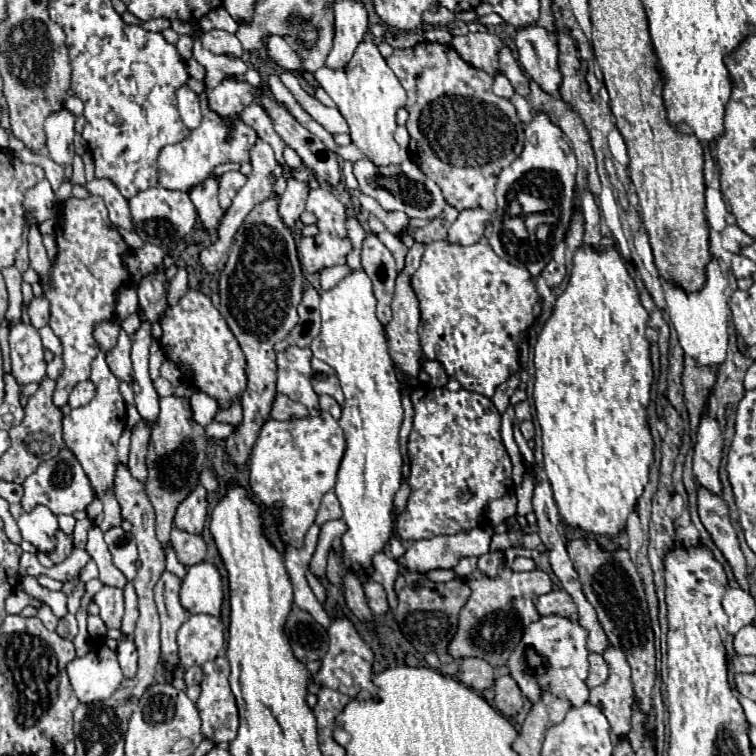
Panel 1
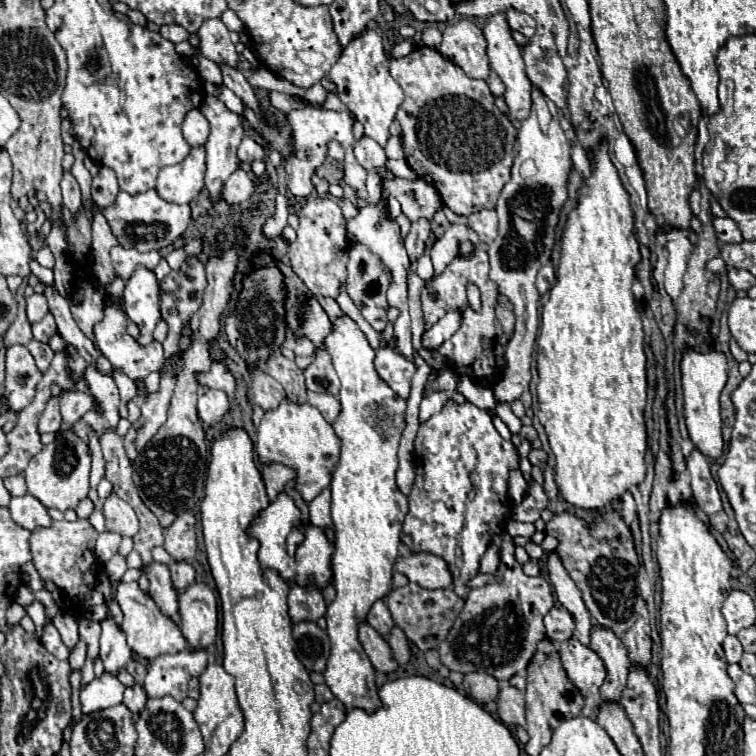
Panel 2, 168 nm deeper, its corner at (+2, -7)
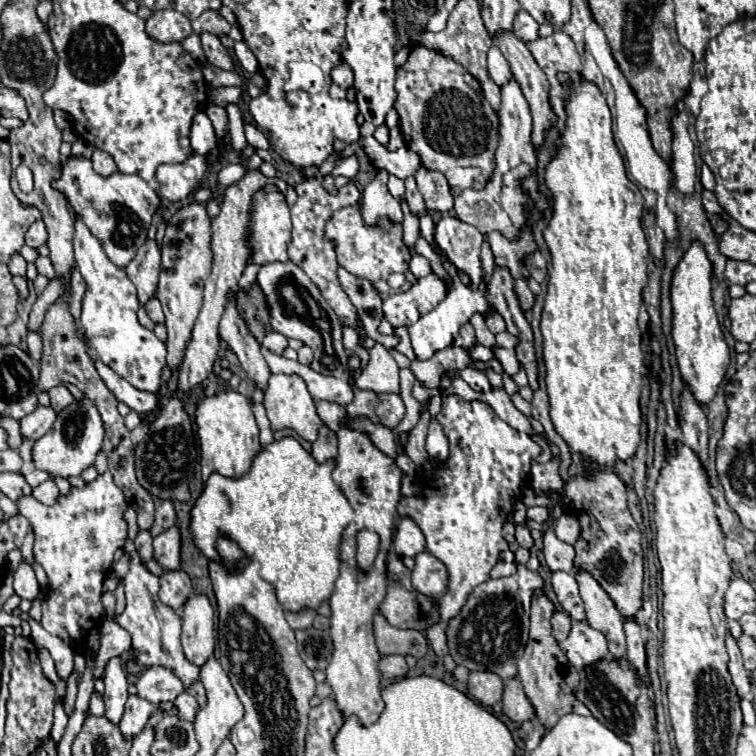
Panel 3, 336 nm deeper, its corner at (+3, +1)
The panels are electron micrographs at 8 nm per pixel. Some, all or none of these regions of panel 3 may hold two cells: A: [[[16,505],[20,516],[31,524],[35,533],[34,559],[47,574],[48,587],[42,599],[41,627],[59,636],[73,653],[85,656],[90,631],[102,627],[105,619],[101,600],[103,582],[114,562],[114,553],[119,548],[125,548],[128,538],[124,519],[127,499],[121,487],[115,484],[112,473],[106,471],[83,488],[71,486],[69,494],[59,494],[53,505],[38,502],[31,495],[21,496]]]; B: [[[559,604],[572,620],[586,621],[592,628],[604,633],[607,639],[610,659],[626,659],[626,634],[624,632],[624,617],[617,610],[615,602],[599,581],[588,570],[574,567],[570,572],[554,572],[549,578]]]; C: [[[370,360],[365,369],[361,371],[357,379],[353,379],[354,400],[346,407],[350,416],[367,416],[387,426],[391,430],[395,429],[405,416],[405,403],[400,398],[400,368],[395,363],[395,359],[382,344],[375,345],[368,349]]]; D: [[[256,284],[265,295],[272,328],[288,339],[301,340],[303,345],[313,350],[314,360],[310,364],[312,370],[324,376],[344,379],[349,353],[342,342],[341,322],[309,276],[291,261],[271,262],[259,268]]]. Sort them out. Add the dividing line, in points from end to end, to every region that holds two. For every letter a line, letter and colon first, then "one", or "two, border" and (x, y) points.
A: one
B: two, border (572, 572), (584, 606), (586, 620)
C: two, border (354, 387), (378, 393), (388, 392), (399, 395)
D: one

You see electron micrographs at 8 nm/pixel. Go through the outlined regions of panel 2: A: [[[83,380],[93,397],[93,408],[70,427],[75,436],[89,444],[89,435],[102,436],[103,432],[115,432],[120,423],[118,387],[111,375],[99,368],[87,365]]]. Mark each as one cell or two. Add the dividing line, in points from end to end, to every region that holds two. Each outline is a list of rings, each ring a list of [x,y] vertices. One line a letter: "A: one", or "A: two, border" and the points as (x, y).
A: one

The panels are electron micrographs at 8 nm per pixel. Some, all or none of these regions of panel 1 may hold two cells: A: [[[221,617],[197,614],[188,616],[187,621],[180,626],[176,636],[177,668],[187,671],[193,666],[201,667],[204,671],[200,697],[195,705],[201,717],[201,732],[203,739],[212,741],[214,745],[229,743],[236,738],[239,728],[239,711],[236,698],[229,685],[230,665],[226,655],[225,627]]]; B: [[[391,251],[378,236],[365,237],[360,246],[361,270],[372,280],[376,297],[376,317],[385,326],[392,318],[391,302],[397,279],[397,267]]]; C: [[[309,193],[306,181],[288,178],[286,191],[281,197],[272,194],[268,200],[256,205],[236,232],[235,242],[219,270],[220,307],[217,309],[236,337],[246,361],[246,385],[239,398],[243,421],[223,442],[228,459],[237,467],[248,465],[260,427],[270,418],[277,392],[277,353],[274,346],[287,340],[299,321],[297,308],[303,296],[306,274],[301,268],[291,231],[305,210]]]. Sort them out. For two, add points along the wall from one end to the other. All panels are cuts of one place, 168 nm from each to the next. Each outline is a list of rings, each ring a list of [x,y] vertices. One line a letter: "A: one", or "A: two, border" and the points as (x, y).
A: two, border (225, 648), (221, 649), (214, 658), (208, 660), (201, 667)
B: one
C: two, border (279, 197), (277, 204), (278, 213), (282, 221), (291, 229)

